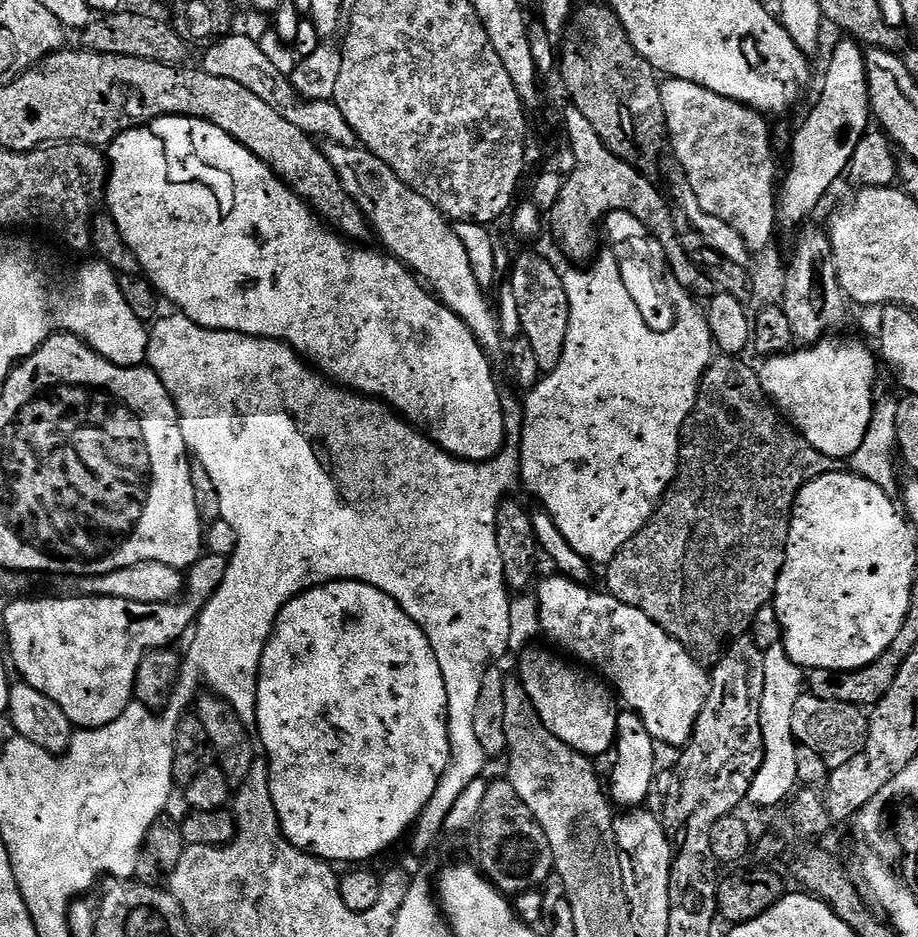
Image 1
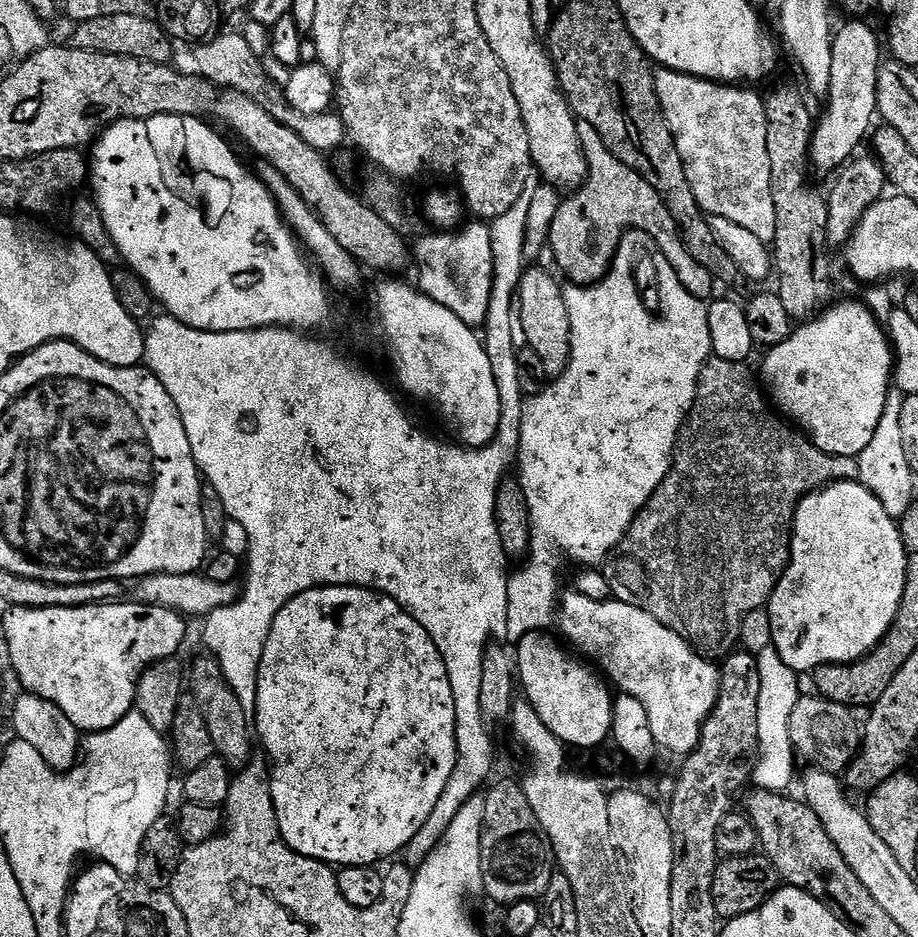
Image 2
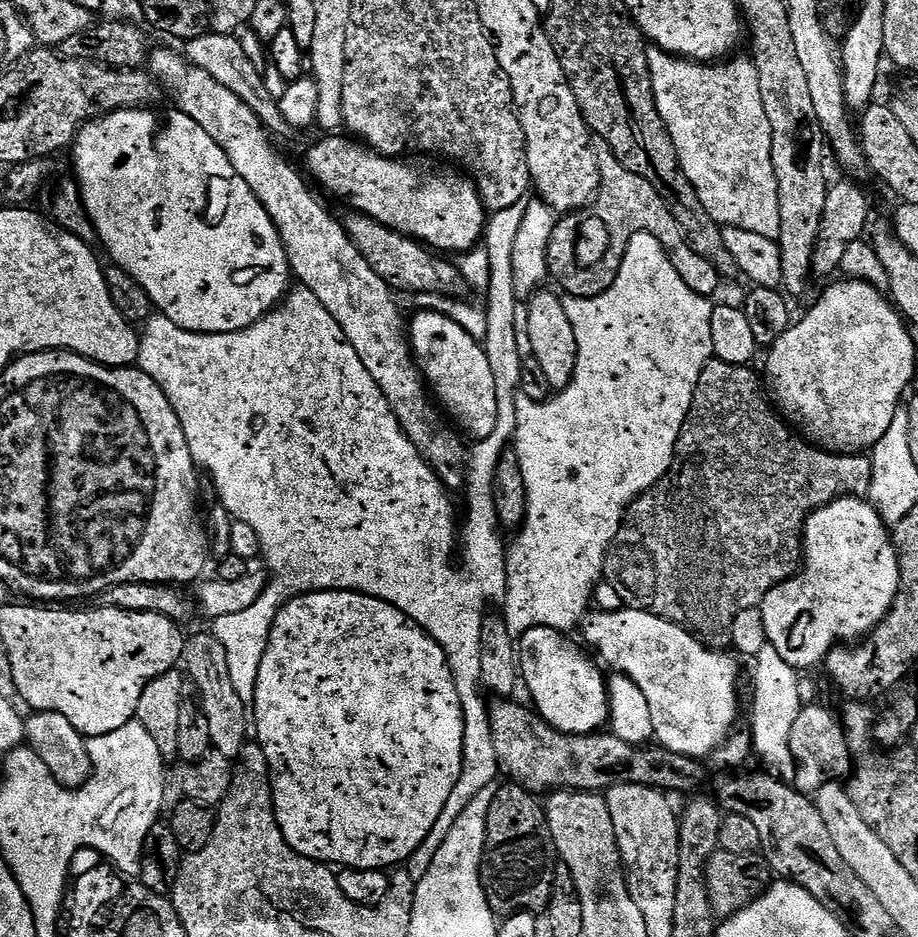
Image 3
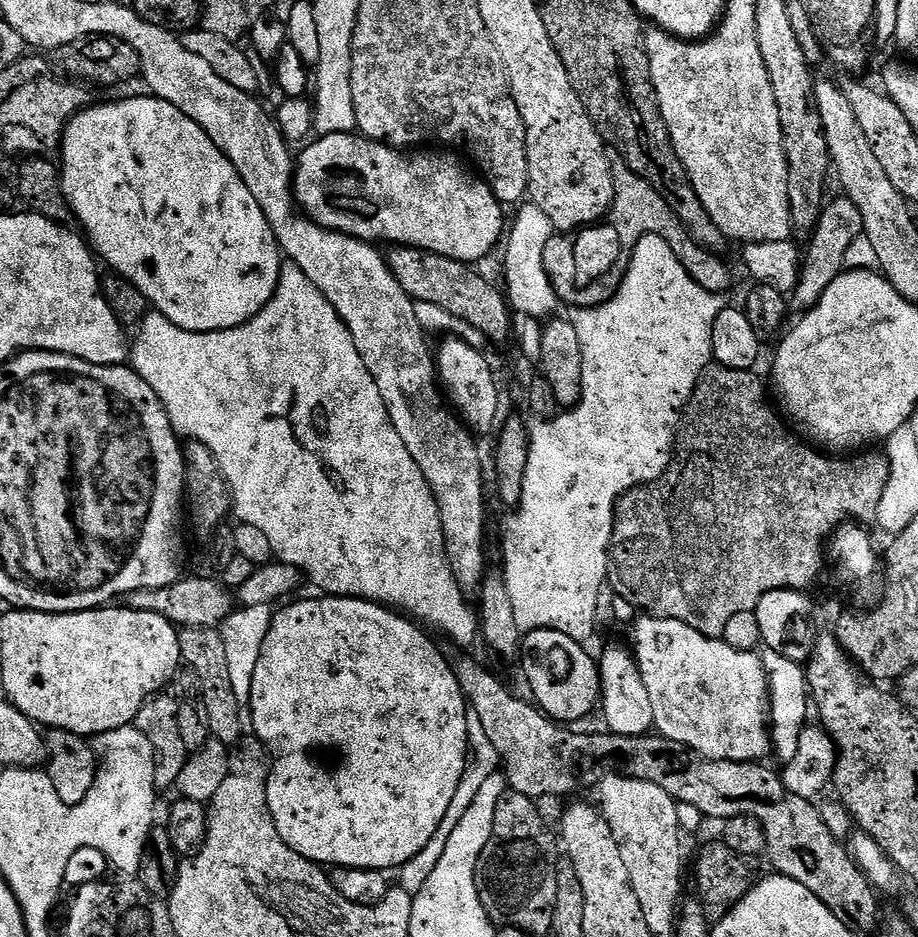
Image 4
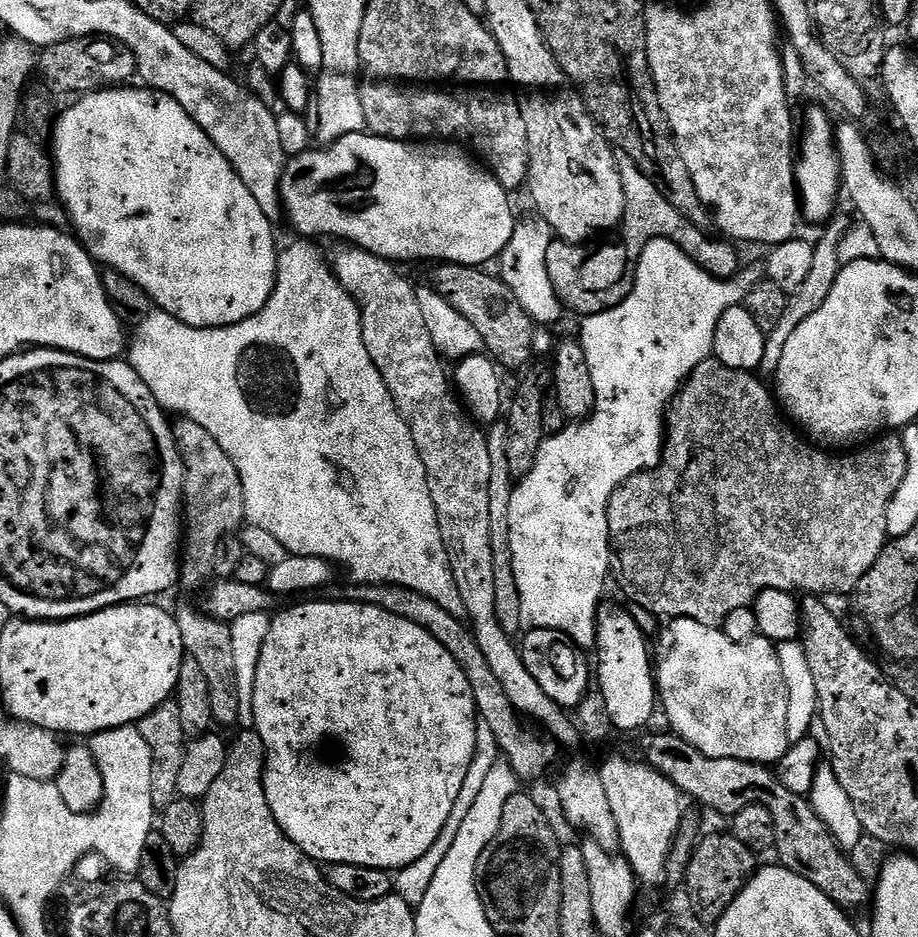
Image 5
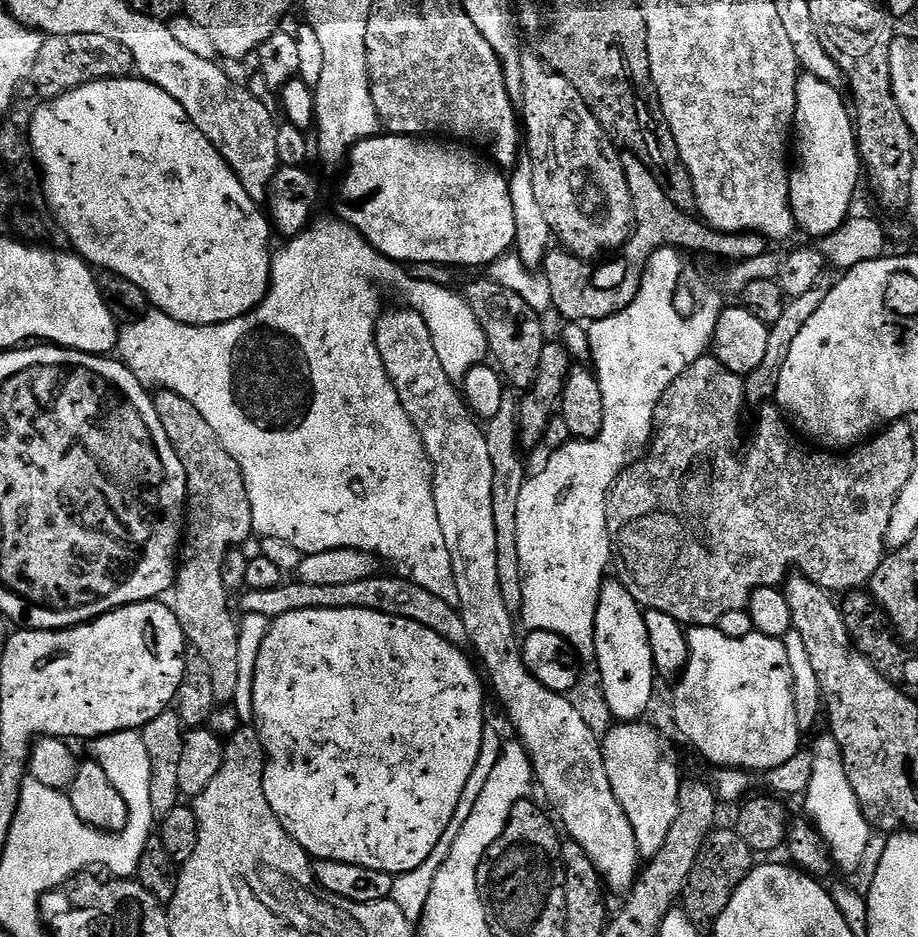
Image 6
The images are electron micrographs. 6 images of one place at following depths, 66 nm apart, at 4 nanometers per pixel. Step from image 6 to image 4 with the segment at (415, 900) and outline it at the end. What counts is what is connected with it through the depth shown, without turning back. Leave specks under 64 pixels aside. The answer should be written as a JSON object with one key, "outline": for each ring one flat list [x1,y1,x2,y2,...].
{"outline":[[469,715,468,718,468,743,470,745,470,759,462,774,462,782,458,782,458,790,454,793,454,802,450,802,450,810,446,810,446,818,442,818,442,826,438,826,434,838,430,838,428,845,413,860,400,865,398,869,399,887,405,888,413,894,420,892,422,886,426,886,426,878,430,878,430,874,434,874,434,866,438,866,439,860,442,859,442,854,446,851,446,841,450,839,454,826,458,826,458,821,466,815,466,810,474,803,474,798,478,795,479,788,485,784,486,778,490,778,490,774,494,774,500,768,498,750,494,750,494,746,490,746,490,738,486,738,486,730,482,730,482,722,478,722,478,718,474,715]]}

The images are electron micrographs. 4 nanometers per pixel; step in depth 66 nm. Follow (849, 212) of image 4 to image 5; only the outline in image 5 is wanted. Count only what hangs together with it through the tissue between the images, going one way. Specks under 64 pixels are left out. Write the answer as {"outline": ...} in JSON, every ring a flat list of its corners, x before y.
{"outline":[[837,215,833,217,822,230,824,231,820,240,816,240,813,248,814,259,813,265,810,266,809,277,805,282,802,282,802,286,799,290,791,293,788,298,785,313,782,314,781,321,771,332,765,335,764,348,762,362,760,363,758,372,761,377,770,378,773,377,776,372,779,363,782,360,783,351,786,350,786,344,790,340,795,330,798,330,798,326,810,318,814,311,818,310,822,306,823,302,826,302,827,295,830,294,830,290,834,288,834,282,837,281,837,276,841,270,840,263,840,246,841,240,851,228,851,221,846,220,844,217]]}

